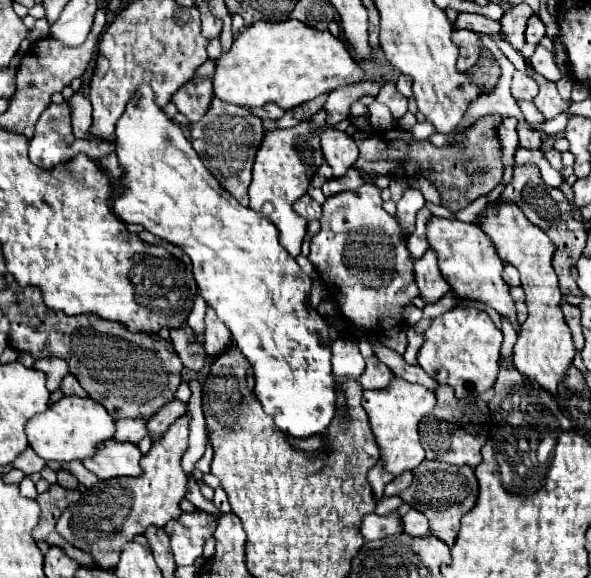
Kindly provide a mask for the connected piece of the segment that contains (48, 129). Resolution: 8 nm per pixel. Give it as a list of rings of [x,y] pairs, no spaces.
[[[66,101],[62,103],[50,103],[50,107],[46,107],[46,111],[40,115],[38,123],[36,123],[36,129],[34,129],[34,137],[30,141],[30,149],[28,149],[28,155],[30,159],[40,165],[40,167],[54,167],[58,163],[64,163],[64,161],[70,161],[76,153],[86,153],[90,159],[100,159],[104,157],[106,153],[114,151],[114,145],[112,141],[84,141],[84,139],[76,139],[72,135],[72,117],[70,117],[70,105]]]

